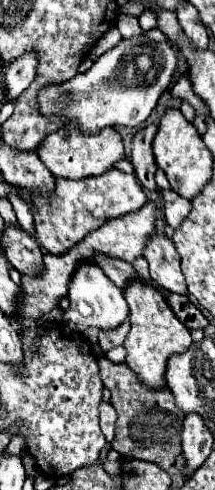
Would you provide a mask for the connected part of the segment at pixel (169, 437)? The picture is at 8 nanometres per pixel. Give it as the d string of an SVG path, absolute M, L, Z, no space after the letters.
M98 357L98 365L104 387L112 393L112 405L118 413L112 449L116 449L124 457L154 461L164 471L168 471L174 465L176 457L182 453L180 431L184 419L184 413L176 407L172 393L166 387L148 391L148 387L144 387L144 383L136 379L136 373L126 363L112 363L108 357Z

